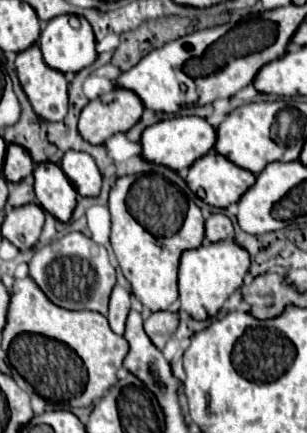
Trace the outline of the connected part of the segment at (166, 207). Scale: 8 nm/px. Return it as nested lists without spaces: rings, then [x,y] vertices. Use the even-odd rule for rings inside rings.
[[[125,175],[119,177],[109,193],[109,209],[111,209],[111,247],[113,253],[117,255],[119,267],[125,275],[125,279],[131,283],[133,287],[133,295],[151,311],[163,311],[169,309],[169,305],[179,297],[178,294],[178,267],[180,262],[181,253],[187,249],[195,249],[203,243],[205,231],[203,231],[203,215],[201,209],[192,201],[187,201],[185,195],[169,181],[169,179],[151,179],[147,175],[139,177],[139,185],[131,189],[135,175]],[[127,193],[133,193],[133,201],[125,203]],[[183,231],[183,241],[175,239],[175,235],[179,235]]]

